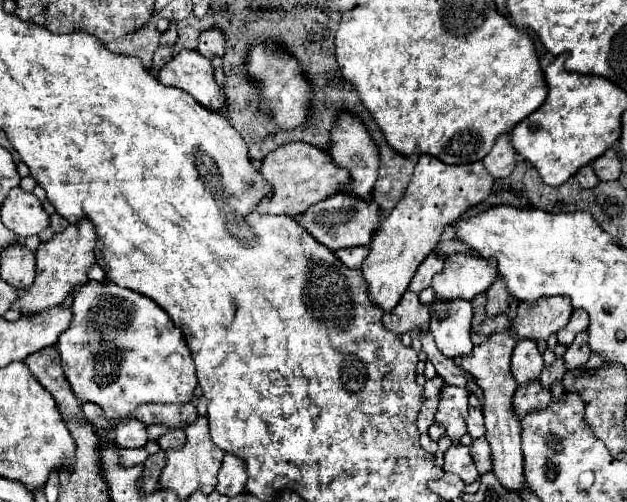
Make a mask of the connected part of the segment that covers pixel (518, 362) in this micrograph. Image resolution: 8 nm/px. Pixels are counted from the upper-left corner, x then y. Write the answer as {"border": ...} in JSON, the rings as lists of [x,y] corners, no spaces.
{"border":[[[520,339],[512,355],[512,375],[516,383],[522,385],[532,379],[538,379],[542,369],[544,369],[542,353],[538,351],[534,339]]]}

